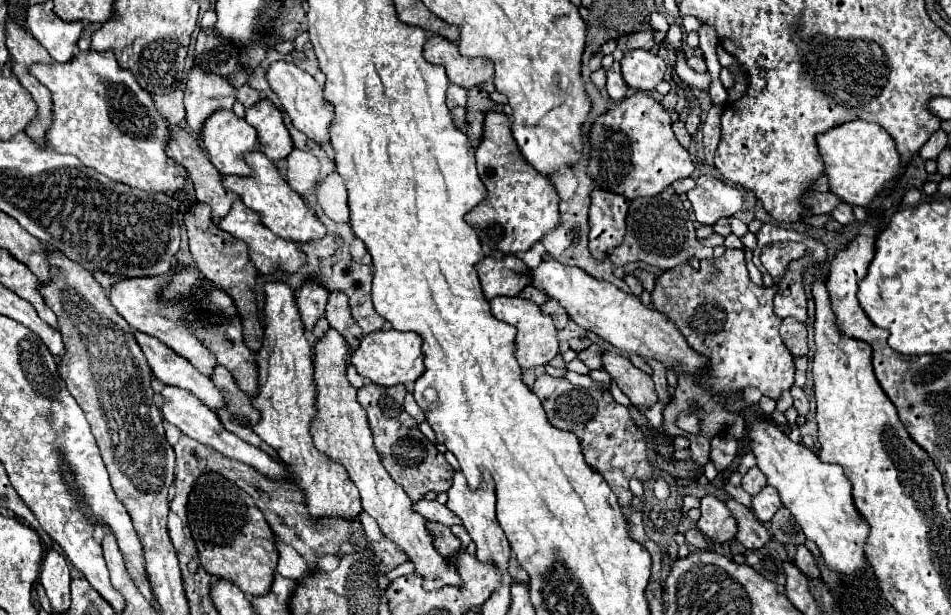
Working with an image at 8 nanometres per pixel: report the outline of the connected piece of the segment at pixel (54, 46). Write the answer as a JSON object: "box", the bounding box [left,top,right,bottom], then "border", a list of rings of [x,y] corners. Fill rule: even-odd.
{"box":[27,4,83,62],"border":[[[51,4],[29,6],[27,10],[27,26],[31,34],[39,40],[39,44],[53,56],[55,62],[69,62],[77,52],[77,40],[81,38],[83,24],[81,22],[63,22],[51,8]]]}

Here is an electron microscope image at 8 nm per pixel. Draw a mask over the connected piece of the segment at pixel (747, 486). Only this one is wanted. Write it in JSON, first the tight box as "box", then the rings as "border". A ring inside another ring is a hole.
{"box":[741,466,767,496],"border":[[[753,466],[745,476],[743,476],[743,482],[741,482],[741,488],[745,492],[749,492],[751,496],[759,494],[763,490],[763,486],[767,486],[767,478],[765,474],[761,474],[761,470],[757,466]]]}

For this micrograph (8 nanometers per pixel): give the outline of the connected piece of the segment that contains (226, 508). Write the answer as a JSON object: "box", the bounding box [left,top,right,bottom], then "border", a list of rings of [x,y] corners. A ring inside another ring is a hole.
{"box":[189,472,279,596],"border":[[[217,472],[205,474],[205,478],[199,478],[197,486],[193,488],[193,492],[189,496],[189,528],[197,542],[201,564],[205,570],[209,570],[209,574],[233,582],[247,596],[265,596],[271,590],[275,566],[279,560],[275,534],[269,528],[261,510],[257,510],[257,506],[253,502],[249,502],[249,496],[241,488],[237,488],[233,482],[229,482],[227,478],[223,478]]]}

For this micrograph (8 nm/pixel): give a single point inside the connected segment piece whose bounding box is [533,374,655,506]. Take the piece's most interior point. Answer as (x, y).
(613, 445)

